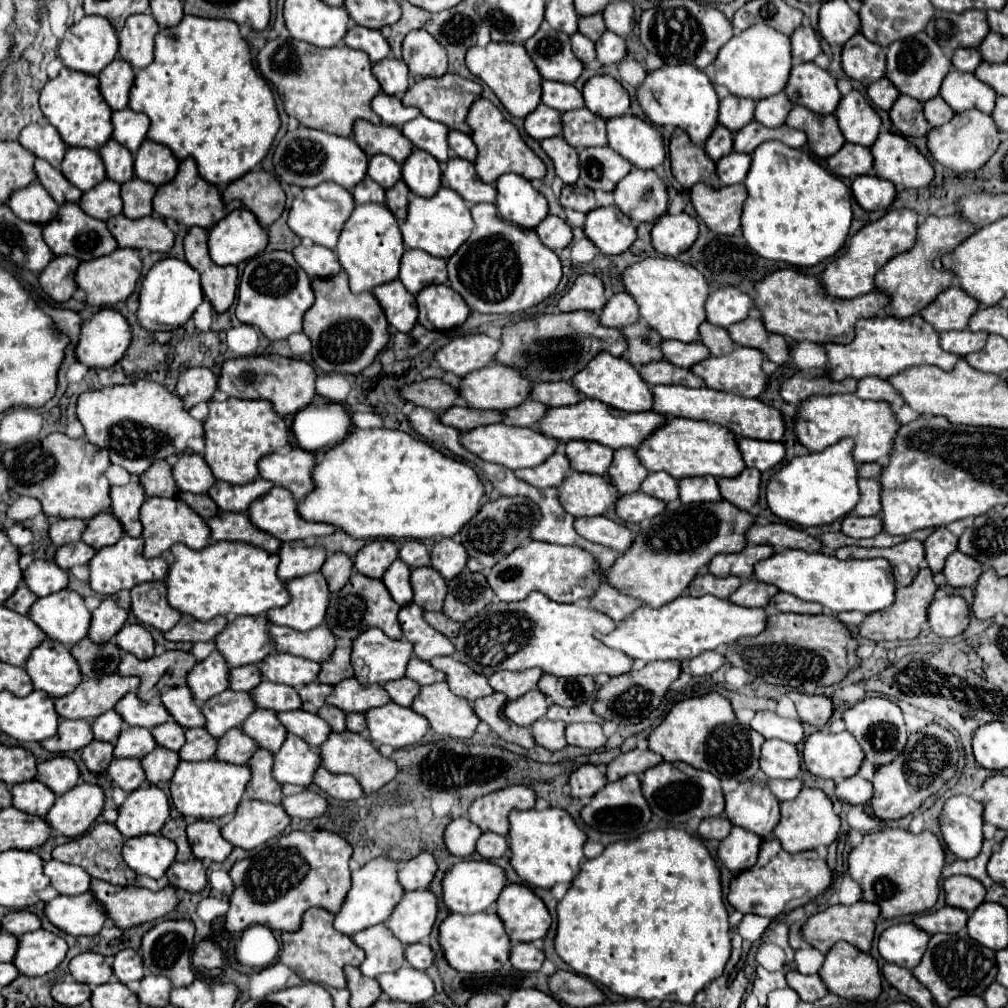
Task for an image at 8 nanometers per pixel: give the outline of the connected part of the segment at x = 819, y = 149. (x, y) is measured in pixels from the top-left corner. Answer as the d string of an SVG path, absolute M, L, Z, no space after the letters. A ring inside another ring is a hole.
M795 106L789 112L785 124L791 128L797 128L797 130L803 130L809 138L807 146L819 158L833 156L845 144L845 136L839 130L835 114L821 116L821 114L811 112L809 108Z

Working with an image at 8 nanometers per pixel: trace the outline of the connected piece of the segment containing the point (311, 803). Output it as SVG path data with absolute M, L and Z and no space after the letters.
M303 790L295 796L287 796L281 802L283 810L289 812L291 818L301 818L301 820L311 820L321 816L327 810L327 802L323 796L311 790Z

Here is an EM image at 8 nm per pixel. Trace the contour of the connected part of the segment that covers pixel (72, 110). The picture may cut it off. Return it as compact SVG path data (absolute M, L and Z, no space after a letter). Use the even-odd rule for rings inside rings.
M63 68L57 78L49 80L41 92L41 110L47 116L47 120L59 130L67 146L99 150L113 134L111 124L113 110L109 108L99 90L99 78L85 72Z

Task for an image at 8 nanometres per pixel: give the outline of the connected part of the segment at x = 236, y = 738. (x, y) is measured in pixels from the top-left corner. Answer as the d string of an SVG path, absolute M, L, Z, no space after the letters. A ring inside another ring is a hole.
M239 728L229 730L221 740L217 740L217 752L215 760L227 762L227 764L247 764L249 756L257 750L257 746L251 744L249 736L241 736Z

